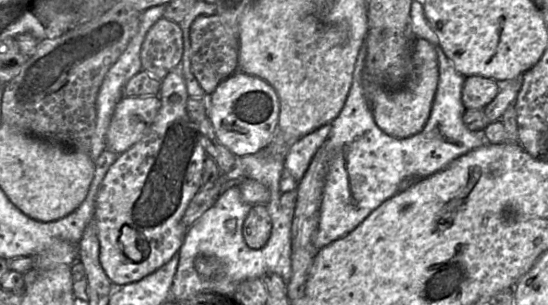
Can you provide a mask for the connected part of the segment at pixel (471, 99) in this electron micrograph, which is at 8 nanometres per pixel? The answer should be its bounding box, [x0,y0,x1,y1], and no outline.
[461,76,501,109]

